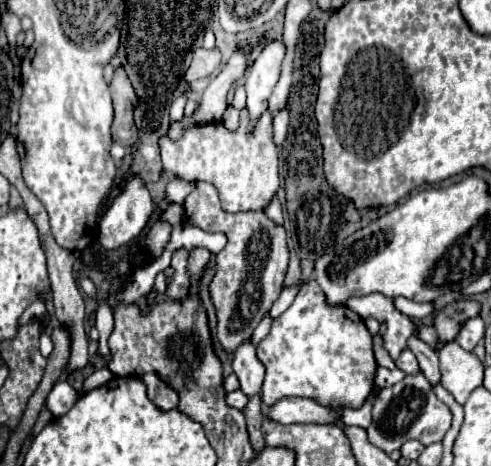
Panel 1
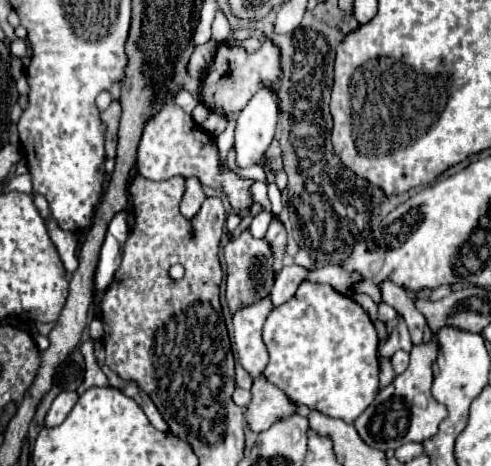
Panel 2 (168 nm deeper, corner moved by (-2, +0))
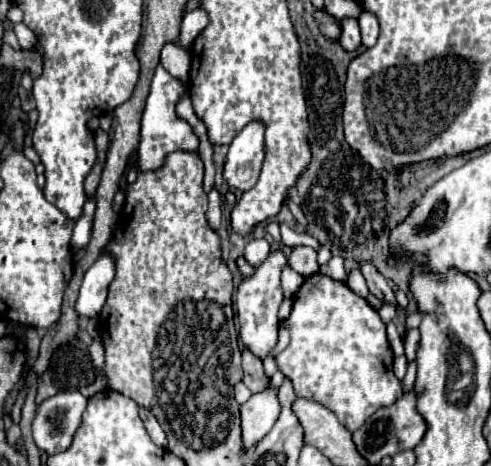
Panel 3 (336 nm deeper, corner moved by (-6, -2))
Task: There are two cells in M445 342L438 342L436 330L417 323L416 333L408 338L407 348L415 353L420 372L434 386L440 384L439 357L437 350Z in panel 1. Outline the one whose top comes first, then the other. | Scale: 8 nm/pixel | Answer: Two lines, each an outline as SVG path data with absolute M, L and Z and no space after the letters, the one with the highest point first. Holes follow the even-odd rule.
M417 323L415 334L421 341L432 346L435 351L442 349L442 346L445 344L445 342L438 342L436 330L433 327L426 327L426 325Z
M416 334L408 338L407 348L415 353L420 372L425 375L433 387L440 384L439 357L434 348L421 341Z

